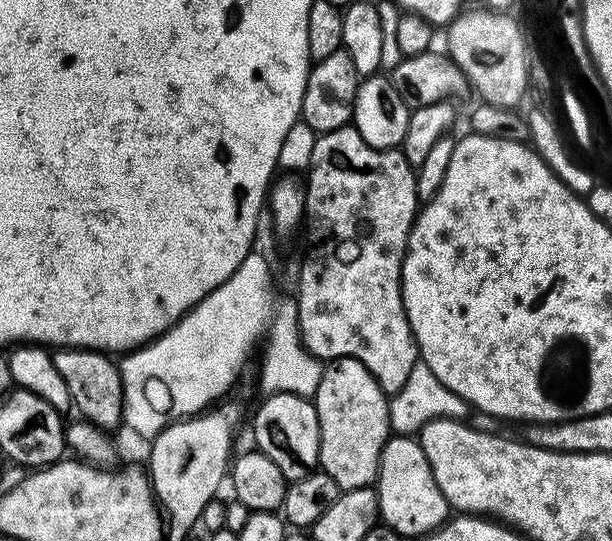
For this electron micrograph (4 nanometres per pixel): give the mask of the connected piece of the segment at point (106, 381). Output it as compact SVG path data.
M61 347L51 352L54 368L66 381L71 406L80 410L87 422L111 432L124 423L124 390L119 362L103 351L88 351L84 347Z

